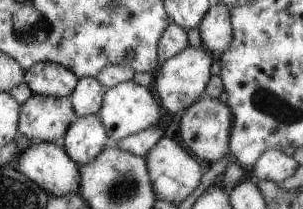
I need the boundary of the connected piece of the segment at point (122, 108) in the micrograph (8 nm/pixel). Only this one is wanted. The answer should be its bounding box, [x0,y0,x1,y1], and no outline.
[97,79,164,144]

